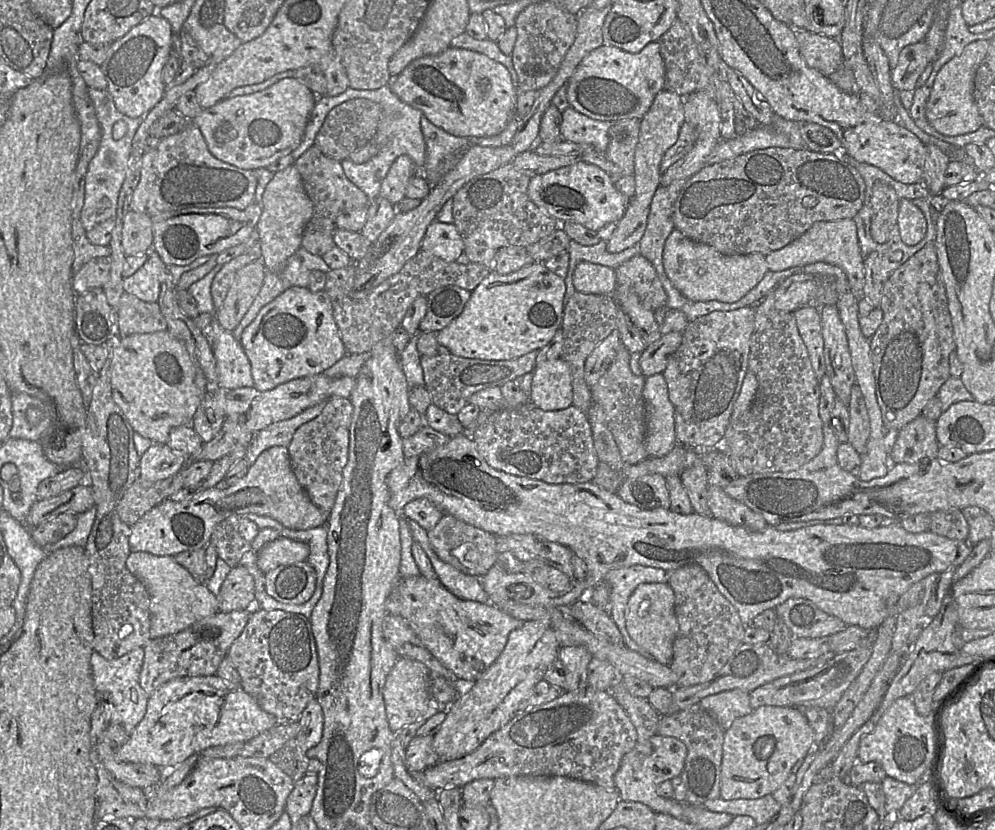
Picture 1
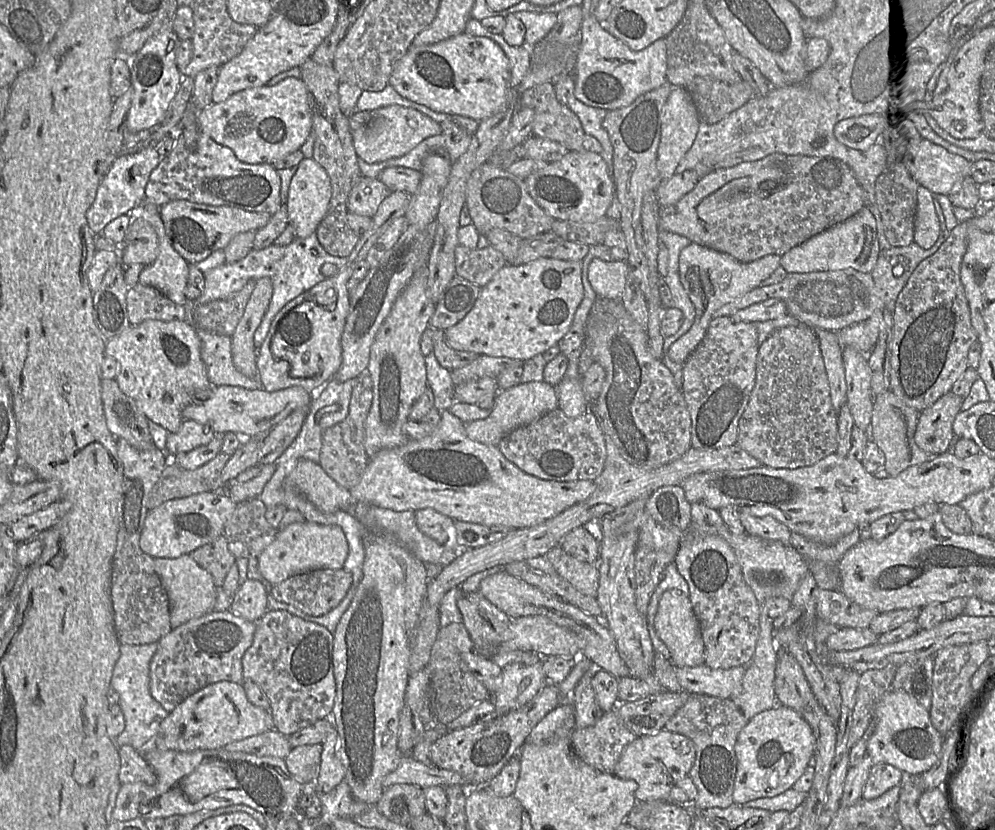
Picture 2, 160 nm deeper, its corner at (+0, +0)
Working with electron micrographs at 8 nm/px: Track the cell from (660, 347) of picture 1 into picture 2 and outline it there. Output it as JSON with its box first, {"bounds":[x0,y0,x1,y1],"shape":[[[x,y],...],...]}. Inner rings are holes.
{"bounds":[665,242,781,364],"shape":[[[691,242],[688,246],[683,248],[679,254],[679,276],[681,284],[695,307],[696,316],[690,330],[669,346],[665,356],[676,363],[684,364],[705,336],[713,318],[713,313],[723,305],[730,303],[759,287],[761,282],[768,278],[780,266],[781,257],[779,255],[766,255],[753,262],[743,263],[727,253],[713,250],[695,242]]]}

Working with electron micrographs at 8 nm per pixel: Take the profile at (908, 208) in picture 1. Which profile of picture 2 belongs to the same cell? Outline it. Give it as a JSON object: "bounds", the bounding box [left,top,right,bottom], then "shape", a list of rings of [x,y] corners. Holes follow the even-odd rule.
{"bounds":[914,186,940,249],"shape":[[[920,186],[917,193],[917,209],[914,220],[914,243],[930,249],[940,234],[940,222],[934,206],[934,194]]]}

